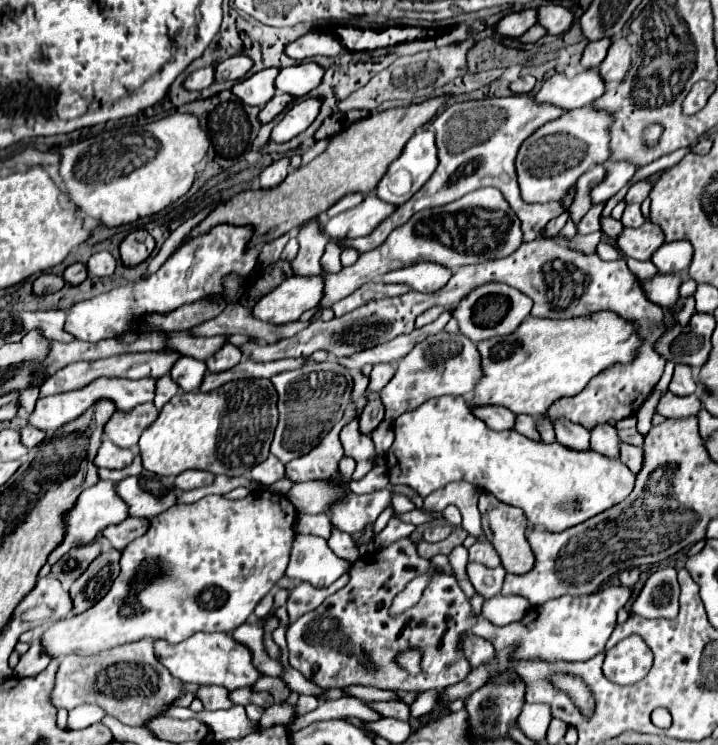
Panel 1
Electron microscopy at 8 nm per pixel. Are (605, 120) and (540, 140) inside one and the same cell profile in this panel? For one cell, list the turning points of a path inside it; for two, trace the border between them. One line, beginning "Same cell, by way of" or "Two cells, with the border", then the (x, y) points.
Same cell, by way of (540, 132)

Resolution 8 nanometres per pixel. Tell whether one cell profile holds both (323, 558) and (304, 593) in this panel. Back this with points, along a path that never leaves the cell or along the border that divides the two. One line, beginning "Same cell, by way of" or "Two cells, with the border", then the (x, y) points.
Two cells, with the border (297, 582), (309, 582), (316, 588), (325, 588), (338, 580), (340, 576), (348, 573)

